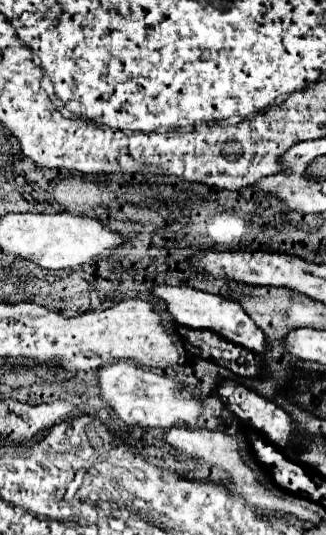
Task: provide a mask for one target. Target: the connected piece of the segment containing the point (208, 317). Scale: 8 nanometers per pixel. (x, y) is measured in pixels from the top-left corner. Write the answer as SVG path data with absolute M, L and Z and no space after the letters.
M171 285L155 287L153 295L167 303L169 313L183 327L215 331L217 335L225 337L227 341L231 341L235 345L241 345L241 347L245 347L249 351L255 351L255 353L265 353L267 351L265 333L261 333L261 329L251 321L251 317L243 311L243 307L237 301L229 301L221 295L211 295L211 293L205 293L205 291L191 289L191 287L171 287Z

